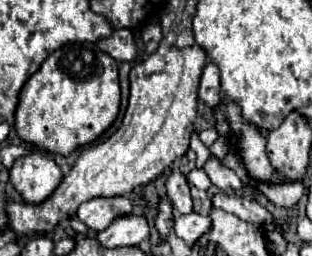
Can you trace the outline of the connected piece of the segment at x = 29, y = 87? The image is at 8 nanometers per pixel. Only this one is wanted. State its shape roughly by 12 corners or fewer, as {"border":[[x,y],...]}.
{"border":[[54,51],[24,83],[16,131],[70,155],[118,111],[118,61]]}

